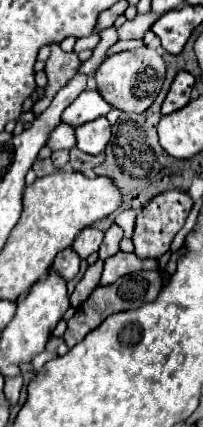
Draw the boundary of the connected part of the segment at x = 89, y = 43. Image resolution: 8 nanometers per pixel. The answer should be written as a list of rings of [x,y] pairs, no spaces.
[[[92,33],[92,35],[88,35],[88,37],[79,38],[74,46],[74,51],[76,51],[76,53],[80,53],[80,51],[86,49],[94,49],[94,47],[98,45],[98,41],[100,41],[98,33]]]

